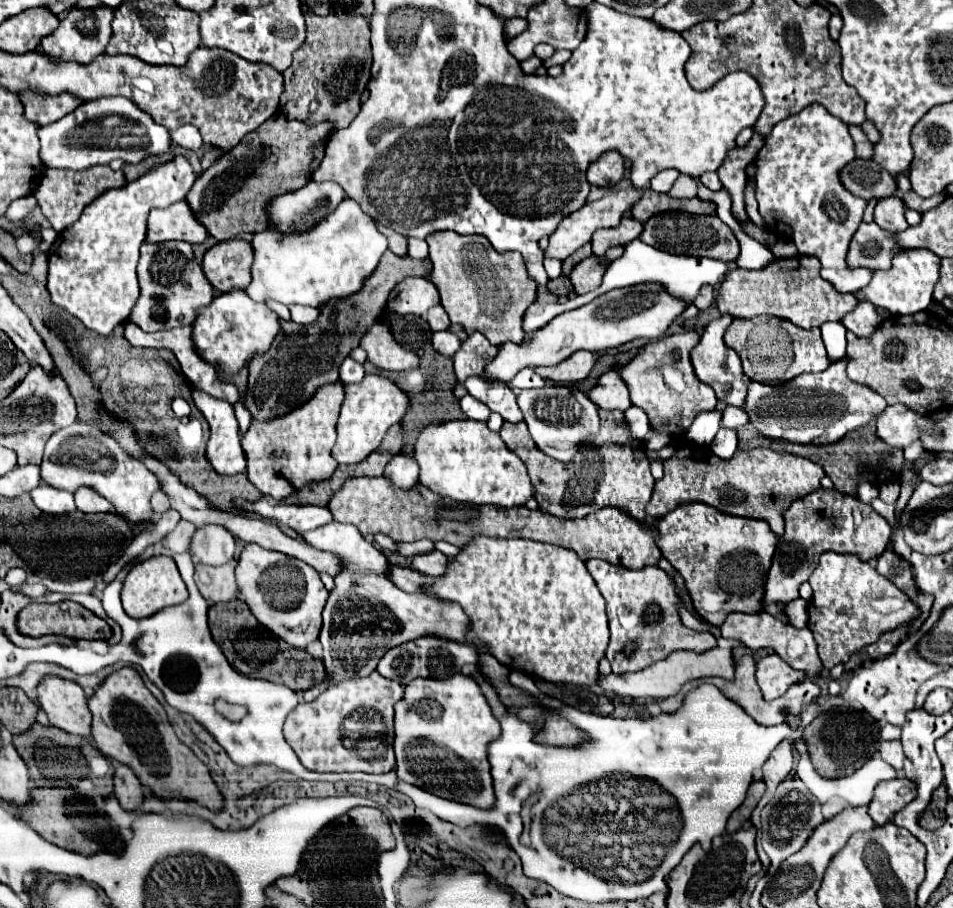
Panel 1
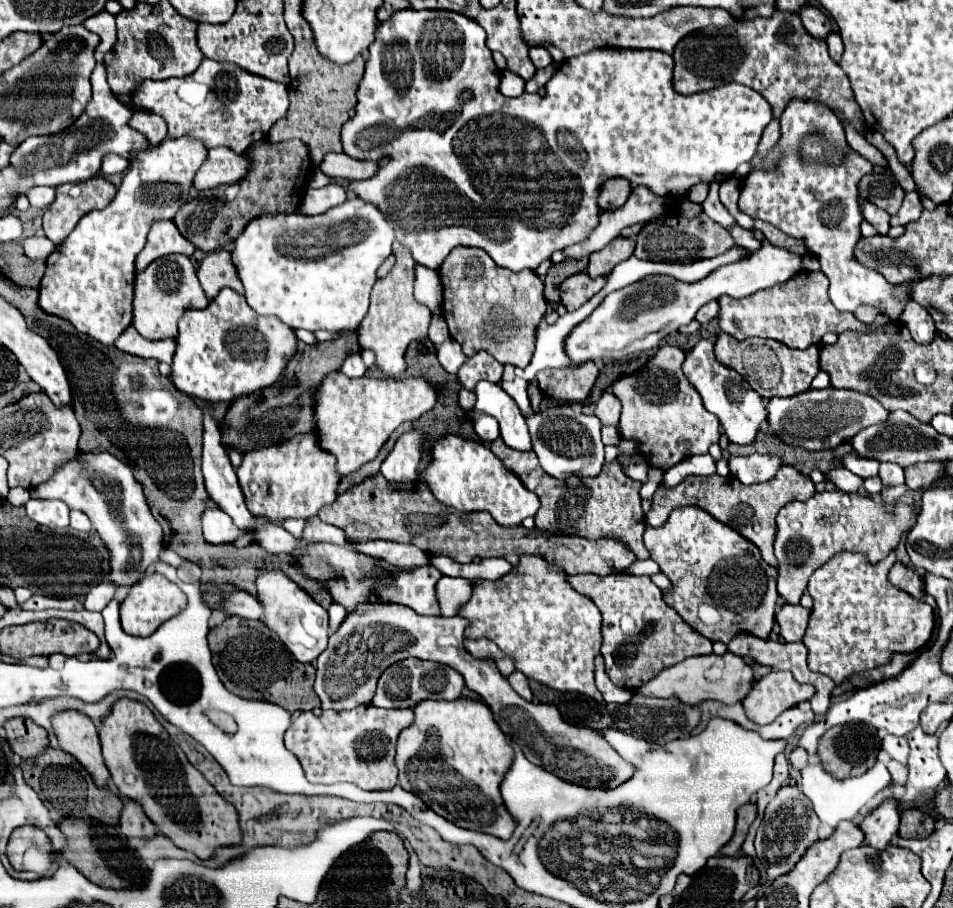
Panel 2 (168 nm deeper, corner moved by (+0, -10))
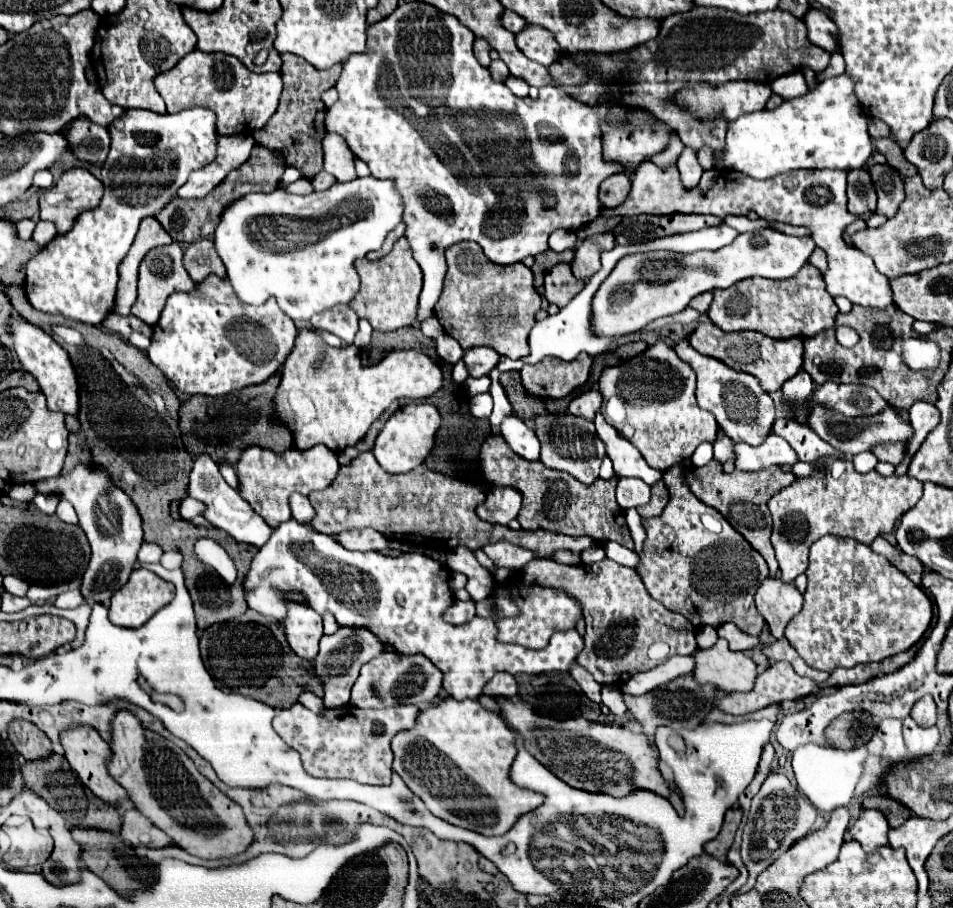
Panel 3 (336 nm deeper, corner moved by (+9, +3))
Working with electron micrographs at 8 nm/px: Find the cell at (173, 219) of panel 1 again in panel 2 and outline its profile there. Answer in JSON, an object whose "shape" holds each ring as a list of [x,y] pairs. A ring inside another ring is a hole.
{"shape":[[[157,221],[151,225],[151,231],[147,235],[147,243],[143,251],[137,255],[135,267],[137,271],[143,271],[151,261],[171,255],[171,253],[183,253],[193,255],[195,247],[177,231],[177,225],[173,221]]]}

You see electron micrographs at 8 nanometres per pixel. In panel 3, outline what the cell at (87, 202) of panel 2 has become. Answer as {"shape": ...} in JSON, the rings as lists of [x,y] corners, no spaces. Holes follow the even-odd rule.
{"shape":[[[72,168],[40,196],[40,220],[56,224],[58,234],[66,234],[78,214],[92,210],[100,204],[104,194],[102,182],[86,168]]]}

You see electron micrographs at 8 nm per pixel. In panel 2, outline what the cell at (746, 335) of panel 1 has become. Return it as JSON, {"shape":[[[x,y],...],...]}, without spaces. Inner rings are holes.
{"shape":[[[719,333],[717,345],[715,345],[715,355],[717,359],[735,369],[761,397],[771,399],[771,397],[793,397],[797,393],[803,393],[811,387],[813,377],[819,373],[819,353],[821,347],[813,345],[807,349],[789,349],[785,343],[777,341],[767,341],[767,343],[749,343],[749,341],[737,341],[731,335]]]}

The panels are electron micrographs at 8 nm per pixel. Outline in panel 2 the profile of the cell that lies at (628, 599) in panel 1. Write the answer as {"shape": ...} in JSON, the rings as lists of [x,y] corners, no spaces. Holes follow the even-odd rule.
{"shape":[[[573,575],[569,577],[569,583],[599,607],[603,615],[601,655],[605,659],[605,669],[611,681],[623,689],[633,691],[645,681],[653,679],[665,667],[677,665],[693,655],[711,653],[711,641],[673,613],[663,599],[663,591],[651,581],[651,577]],[[675,655],[683,657],[675,659]]]}

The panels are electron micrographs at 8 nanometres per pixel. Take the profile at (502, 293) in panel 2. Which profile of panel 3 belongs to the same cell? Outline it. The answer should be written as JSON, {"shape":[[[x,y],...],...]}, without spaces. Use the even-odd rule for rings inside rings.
{"shape":[[[460,242],[446,250],[448,274],[444,292],[434,306],[444,332],[460,342],[464,350],[474,346],[488,346],[500,356],[512,360],[530,354],[528,334],[534,326],[536,312],[540,310],[540,294],[534,288],[530,268],[524,264],[500,266],[490,262],[476,242]]]}

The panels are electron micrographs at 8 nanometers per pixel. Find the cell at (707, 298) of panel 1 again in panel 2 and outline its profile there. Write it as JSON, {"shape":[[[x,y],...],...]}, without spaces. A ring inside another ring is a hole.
{"shape":[[[709,301],[705,307],[701,307],[701,309],[697,311],[697,317],[695,317],[695,319],[697,319],[701,325],[705,325],[705,323],[709,323],[717,313],[719,313],[717,301]]]}

